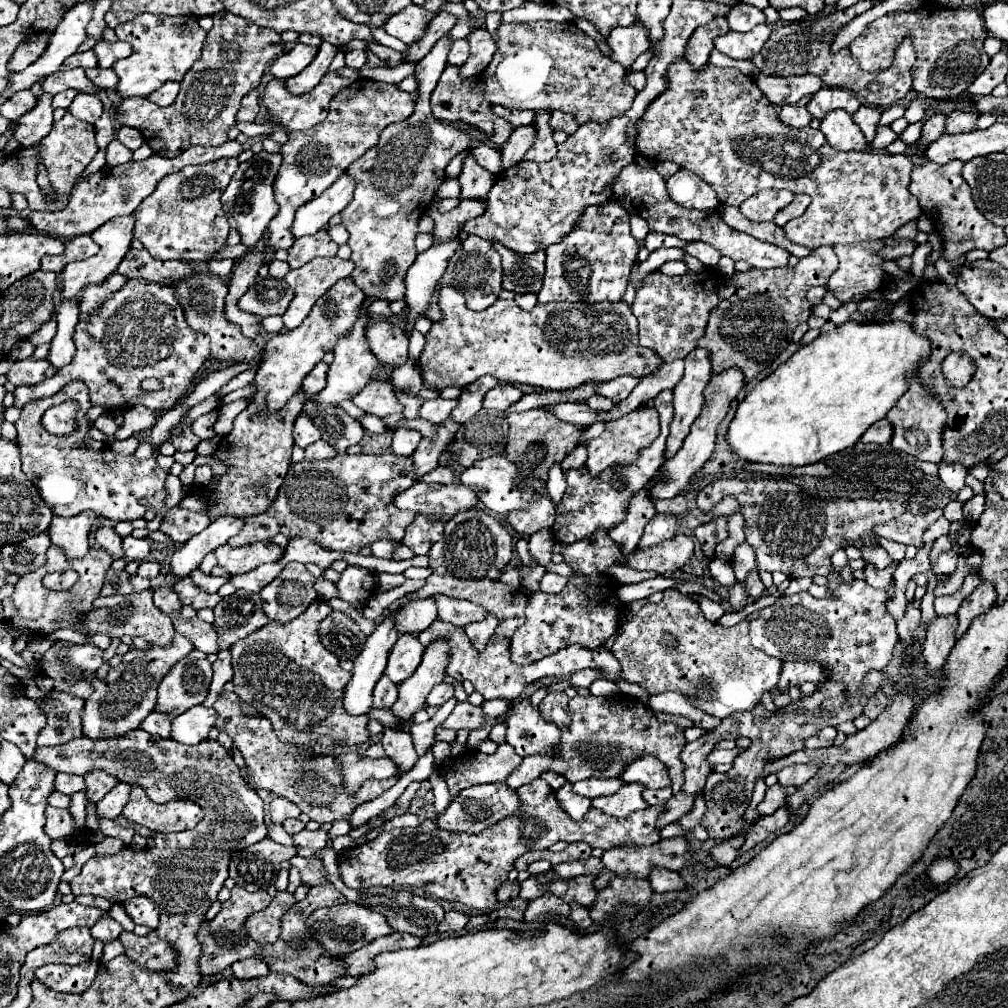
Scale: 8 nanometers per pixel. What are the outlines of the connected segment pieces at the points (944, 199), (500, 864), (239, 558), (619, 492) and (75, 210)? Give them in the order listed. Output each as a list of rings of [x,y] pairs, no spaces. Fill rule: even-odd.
[[[949,162],[945,166],[939,164],[921,164],[913,168],[911,172],[911,194],[919,200],[921,210],[933,218],[935,230],[939,230],[941,236],[941,258],[943,260],[959,260],[965,256],[969,250],[983,248],[983,250],[994,250],[1007,244],[1007,238],[1003,228],[991,224],[983,214],[977,210],[973,198],[971,198],[971,188],[961,176],[963,162]]]
[[[535,778],[527,786],[517,790],[521,798],[521,812],[503,818],[489,826],[481,834],[451,834],[435,826],[435,822],[423,822],[417,828],[395,828],[363,846],[355,846],[339,854],[339,874],[349,888],[407,888],[417,886],[429,896],[461,902],[475,910],[491,910],[497,904],[497,890],[513,870],[515,858],[529,850],[545,850],[559,840],[577,842],[583,840],[591,848],[623,848],[623,846],[649,846],[661,840],[657,820],[665,812],[665,806],[649,806],[627,818],[613,818],[599,810],[589,810],[587,820],[573,822],[565,810],[555,802],[553,788]]]
[[[263,540],[239,548],[231,548],[225,544],[215,550],[215,556],[217,556],[217,564],[223,566],[229,574],[243,574],[259,564],[277,562],[277,558],[283,556],[283,548],[273,544],[271,540]]]
[[[661,410],[661,416],[663,418],[661,418],[659,438],[647,450],[643,450],[641,458],[635,460],[631,466],[611,468],[611,470],[603,472],[599,478],[591,478],[591,474],[587,474],[585,468],[579,468],[579,470],[575,468],[565,474],[567,490],[565,490],[561,504],[557,506],[557,518],[553,524],[553,534],[555,534],[557,542],[573,544],[583,538],[591,538],[597,532],[597,528],[611,530],[613,526],[617,526],[625,520],[629,500],[635,496],[635,492],[639,492],[643,486],[647,486],[647,482],[659,472],[659,466],[665,462],[663,450],[665,450],[665,438],[669,434],[667,424],[673,414],[671,414],[671,410]],[[605,478],[617,478],[617,480],[605,480]]]
[[[237,140],[225,142],[223,146],[191,146],[189,150],[185,150],[181,156],[177,158],[163,158],[159,154],[149,156],[147,160],[141,162],[125,162],[121,166],[105,166],[103,170],[99,170],[93,176],[87,176],[85,180],[81,180],[75,190],[71,192],[69,204],[63,208],[63,212],[33,212],[29,216],[31,224],[47,234],[53,236],[61,236],[61,238],[73,238],[73,236],[81,236],[81,234],[91,234],[93,230],[97,230],[101,224],[109,222],[115,216],[127,216],[131,212],[135,212],[135,208],[143,202],[143,198],[147,198],[157,182],[173,172],[179,172],[181,168],[185,168],[187,164],[205,164],[205,162],[213,162],[219,160],[223,156],[239,156],[243,152],[243,146]]]

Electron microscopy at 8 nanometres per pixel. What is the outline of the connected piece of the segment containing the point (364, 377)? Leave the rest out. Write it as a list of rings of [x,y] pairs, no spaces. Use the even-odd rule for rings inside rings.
[[[361,310],[359,320],[355,322],[351,334],[347,334],[347,338],[343,338],[343,342],[339,342],[339,346],[335,346],[335,350],[333,350],[335,360],[327,372],[327,386],[317,394],[317,400],[307,400],[303,406],[303,412],[309,418],[317,418],[321,410],[325,410],[329,406],[337,406],[341,400],[351,400],[373,378],[373,372],[377,368],[377,358],[371,354],[371,350],[367,350],[367,340],[363,338],[363,330],[367,326],[367,320],[369,320],[369,312]]]

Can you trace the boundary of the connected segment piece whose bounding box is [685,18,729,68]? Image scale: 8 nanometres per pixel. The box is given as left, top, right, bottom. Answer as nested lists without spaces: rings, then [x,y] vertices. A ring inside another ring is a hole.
[[[715,18],[715,22],[709,22],[707,26],[699,26],[695,34],[691,34],[687,48],[685,48],[685,58],[691,62],[691,66],[699,68],[705,66],[709,60],[709,54],[713,50],[713,42],[717,36],[727,34],[729,24],[727,18]]]

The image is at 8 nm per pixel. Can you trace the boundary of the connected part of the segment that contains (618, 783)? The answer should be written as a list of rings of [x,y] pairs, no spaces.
[[[607,778],[607,780],[581,780],[573,784],[573,790],[581,796],[587,798],[597,798],[597,796],[611,796],[615,794],[621,786],[625,786],[625,782],[621,778]]]

